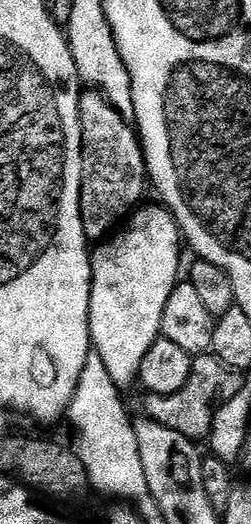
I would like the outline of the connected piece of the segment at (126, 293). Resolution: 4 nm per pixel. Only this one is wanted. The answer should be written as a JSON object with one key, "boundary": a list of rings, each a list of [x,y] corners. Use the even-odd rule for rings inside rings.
{"boundary":[[[142,205],[129,216],[127,231],[119,230],[111,234],[105,241],[93,248],[90,260],[90,341],[96,358],[104,361],[108,374],[119,389],[135,386],[140,369],[140,361],[144,361],[144,353],[152,349],[152,345],[162,333],[164,305],[168,305],[168,297],[172,289],[180,282],[178,275],[178,243],[180,232],[174,216],[165,206],[146,207]]]}

